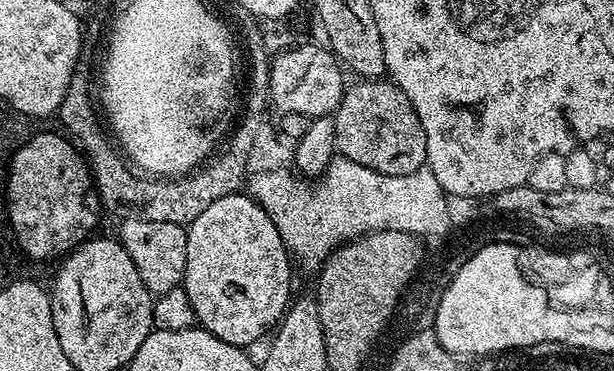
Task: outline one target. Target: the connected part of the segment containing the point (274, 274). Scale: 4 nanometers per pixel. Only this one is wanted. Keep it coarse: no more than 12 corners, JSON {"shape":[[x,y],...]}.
{"shape":[[247,192],[187,226],[193,309],[248,347],[290,304],[290,254]]}

